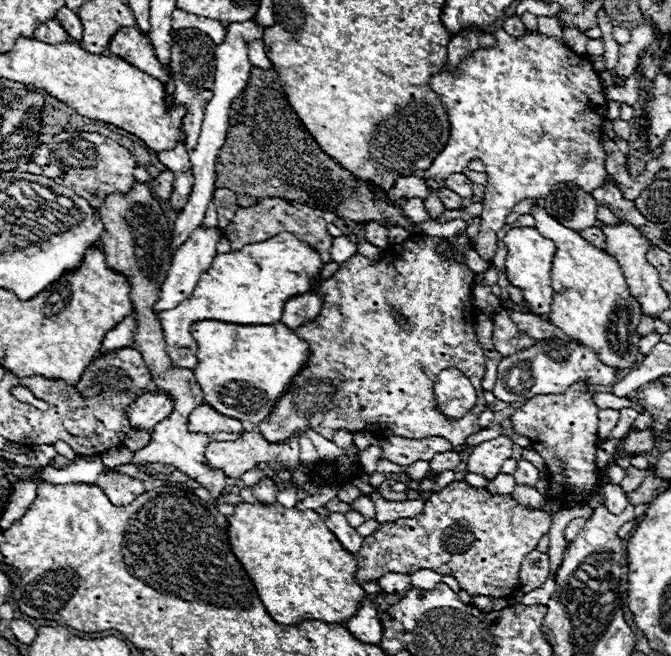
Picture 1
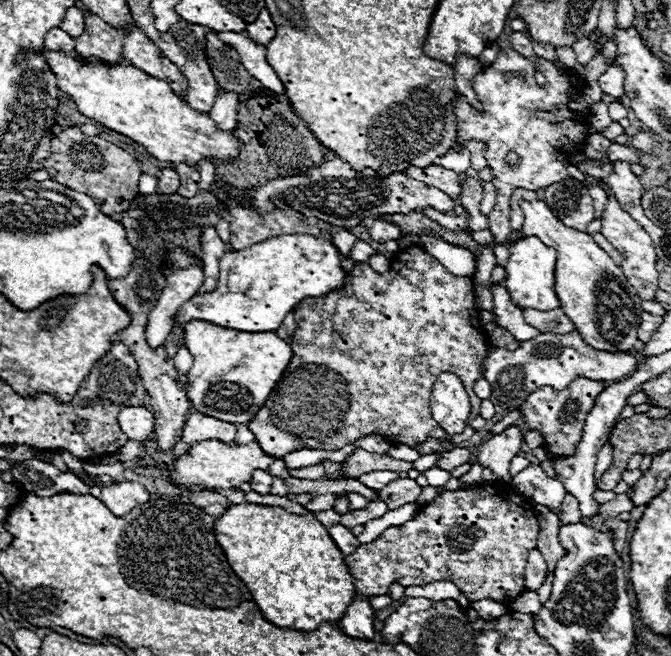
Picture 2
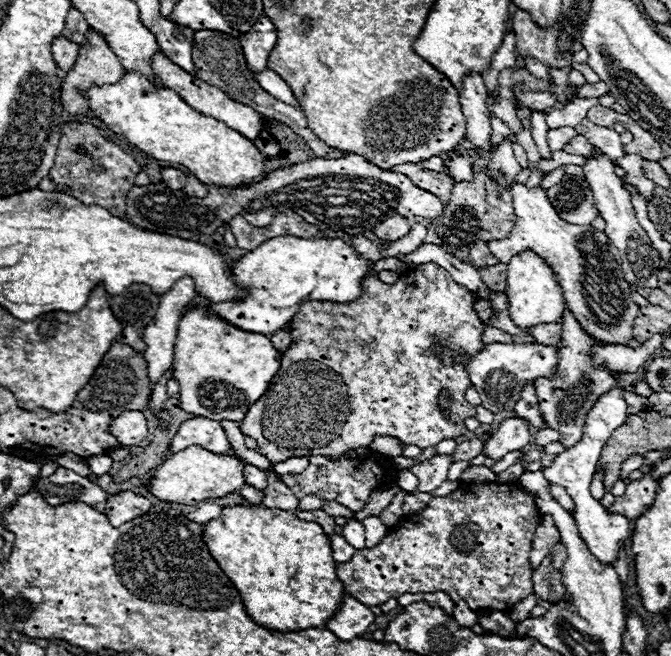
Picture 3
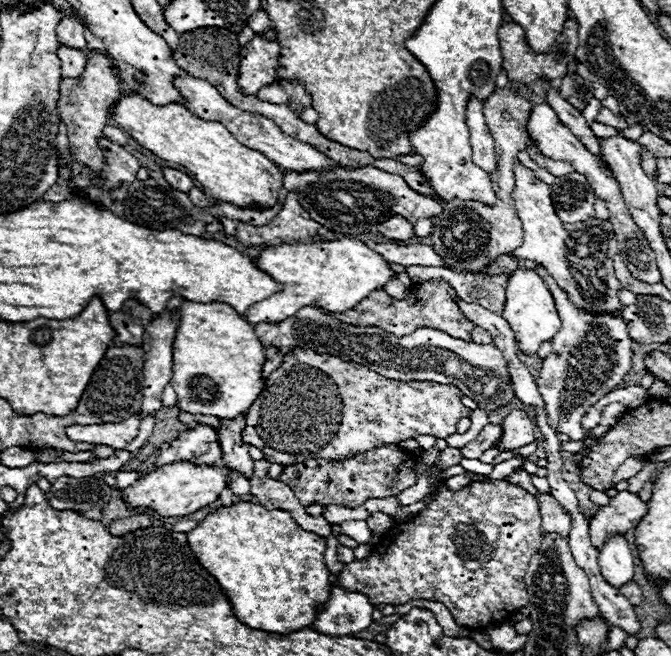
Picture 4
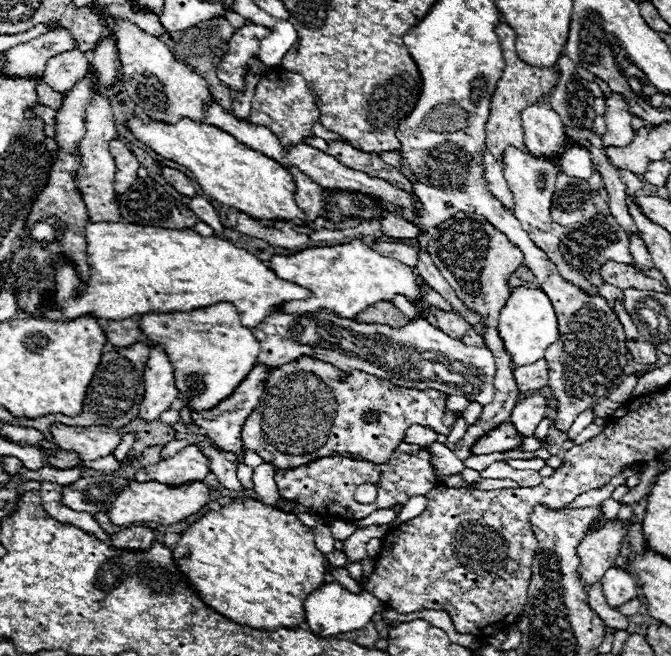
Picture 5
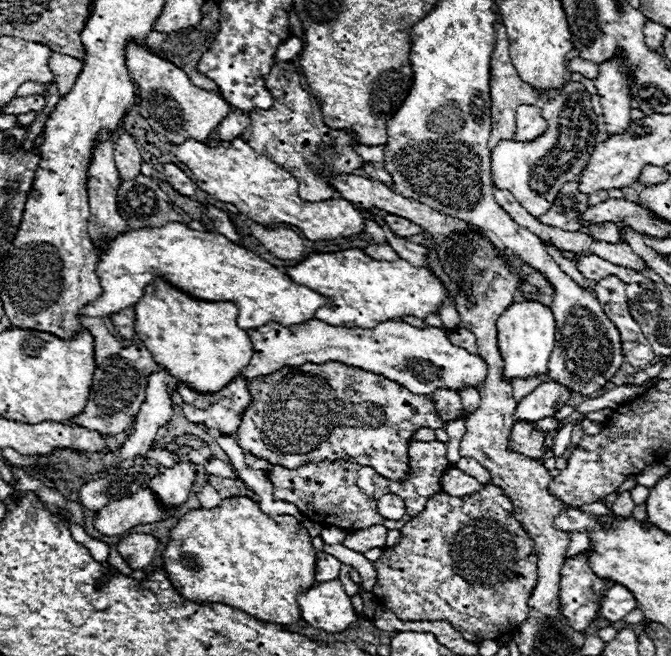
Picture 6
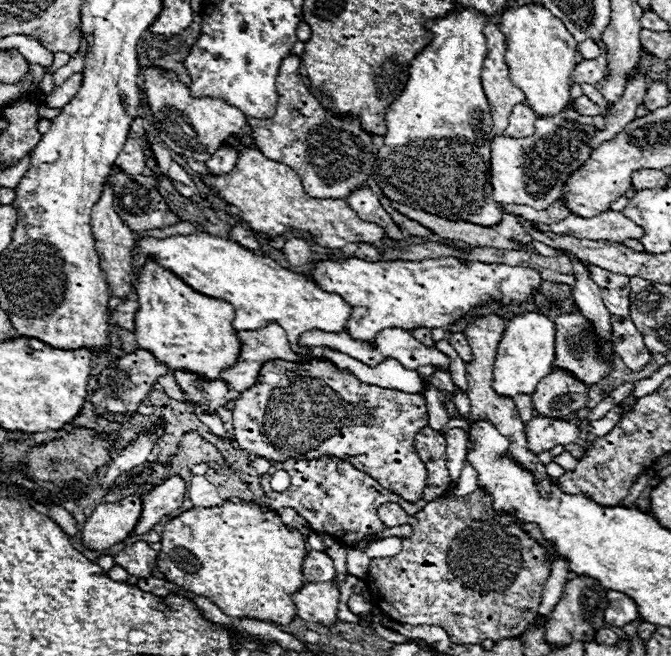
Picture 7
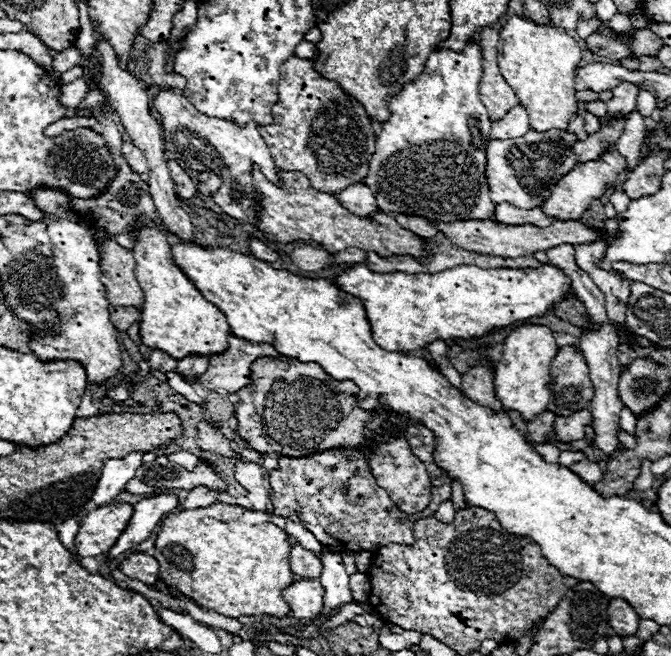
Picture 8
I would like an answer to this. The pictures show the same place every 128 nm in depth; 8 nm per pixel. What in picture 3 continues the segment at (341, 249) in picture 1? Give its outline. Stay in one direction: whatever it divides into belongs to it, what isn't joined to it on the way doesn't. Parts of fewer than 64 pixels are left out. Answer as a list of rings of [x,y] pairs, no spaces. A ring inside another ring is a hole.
[[[414,222],[414,224],[412,224],[412,228],[410,228],[410,232],[408,232],[404,238],[400,238],[400,240],[392,242],[388,250],[380,248],[380,254],[382,254],[384,258],[410,254],[410,252],[414,252],[414,250],[416,250],[420,244],[424,244],[424,238],[426,238],[426,234],[428,234],[428,228],[426,228],[424,224],[418,224],[418,222]]]

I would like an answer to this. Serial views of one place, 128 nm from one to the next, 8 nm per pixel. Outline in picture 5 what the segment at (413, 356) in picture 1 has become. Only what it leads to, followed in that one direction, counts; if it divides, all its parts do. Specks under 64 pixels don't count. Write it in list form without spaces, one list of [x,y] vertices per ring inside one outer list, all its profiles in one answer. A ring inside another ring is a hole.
[[[382,300],[380,304],[372,304],[370,308],[366,308],[364,312],[360,312],[360,316],[354,318],[356,322],[372,322],[372,324],[386,324],[390,328],[402,328],[408,322],[412,322],[410,318],[406,318],[392,302]],[[430,306],[430,314],[426,316],[426,320],[440,328],[442,332],[446,332],[448,336],[452,338],[462,338],[468,330],[470,330],[470,324],[464,322],[456,312],[446,312],[446,310],[438,310],[436,306]],[[300,356],[300,360],[282,364],[268,374],[264,396],[244,422],[242,444],[282,470],[338,454],[386,462],[414,424],[426,426],[436,434],[450,434],[454,420],[462,414],[450,412],[446,398],[448,394],[440,390],[394,386],[360,370],[342,372],[328,362]]]

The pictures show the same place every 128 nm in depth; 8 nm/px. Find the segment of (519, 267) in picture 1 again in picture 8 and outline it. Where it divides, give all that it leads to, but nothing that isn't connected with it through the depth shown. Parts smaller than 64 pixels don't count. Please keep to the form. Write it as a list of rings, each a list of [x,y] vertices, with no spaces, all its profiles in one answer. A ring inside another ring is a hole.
[[[524,322],[514,328],[502,346],[502,358],[494,368],[494,392],[506,410],[516,410],[524,420],[532,420],[538,412],[546,410],[550,402],[550,364],[558,352],[554,332],[544,324]]]

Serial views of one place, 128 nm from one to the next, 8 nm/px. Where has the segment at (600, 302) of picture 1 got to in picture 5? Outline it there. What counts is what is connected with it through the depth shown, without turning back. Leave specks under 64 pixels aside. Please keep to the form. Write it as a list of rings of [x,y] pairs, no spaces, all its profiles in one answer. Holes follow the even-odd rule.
[[[510,146],[504,152],[502,172],[514,196],[514,216],[518,218],[522,228],[532,236],[532,242],[544,254],[548,254],[552,264],[556,264],[558,272],[568,282],[576,284],[578,288],[582,288],[592,296],[600,296],[598,286],[604,284],[604,278],[600,276],[600,264],[604,264],[604,260],[620,260],[626,264],[632,262],[632,256],[628,250],[628,236],[610,214],[594,216],[594,220],[590,220],[588,232],[582,232],[583,223],[574,224],[573,230],[573,227],[560,226],[552,220],[550,206],[552,206],[554,182],[556,182],[556,176],[560,174],[554,162],[548,162],[546,158],[536,158],[532,154],[524,154],[518,148]]]

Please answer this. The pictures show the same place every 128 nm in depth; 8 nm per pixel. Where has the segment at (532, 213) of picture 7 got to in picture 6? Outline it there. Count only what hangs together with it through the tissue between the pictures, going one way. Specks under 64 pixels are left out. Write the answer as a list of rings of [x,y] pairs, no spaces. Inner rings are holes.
[[[578,182],[564,184],[558,196],[562,198],[554,200],[552,208],[540,216],[540,222],[562,230],[580,230],[580,216],[588,210],[588,196],[578,190]]]

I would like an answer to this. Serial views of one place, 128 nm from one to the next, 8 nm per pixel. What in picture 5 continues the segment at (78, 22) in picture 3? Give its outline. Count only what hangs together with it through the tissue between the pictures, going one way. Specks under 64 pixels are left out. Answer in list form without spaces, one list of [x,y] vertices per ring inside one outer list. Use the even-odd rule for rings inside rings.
[[[66,28],[42,34],[34,40],[30,40],[28,44],[18,44],[18,46],[10,48],[6,52],[8,62],[6,62],[4,70],[10,76],[34,76],[34,78],[38,76],[38,78],[42,78],[46,60],[60,52],[72,50],[74,46],[76,46],[74,36]]]

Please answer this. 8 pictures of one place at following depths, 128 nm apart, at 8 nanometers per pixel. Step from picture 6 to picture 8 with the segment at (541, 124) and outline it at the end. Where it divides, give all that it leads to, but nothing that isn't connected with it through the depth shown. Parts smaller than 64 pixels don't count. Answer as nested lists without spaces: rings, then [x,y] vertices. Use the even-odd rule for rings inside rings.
[[[514,106],[502,120],[492,122],[490,138],[520,138],[530,130],[528,112],[524,106]]]

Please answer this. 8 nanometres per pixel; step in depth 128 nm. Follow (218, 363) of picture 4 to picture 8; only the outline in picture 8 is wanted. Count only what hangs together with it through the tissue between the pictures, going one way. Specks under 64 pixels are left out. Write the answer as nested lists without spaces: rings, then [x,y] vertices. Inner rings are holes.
[[[142,228],[138,232],[132,232],[138,236],[136,246],[134,246],[134,258],[136,258],[136,278],[138,284],[142,286],[144,292],[144,304],[140,308],[140,340],[142,344],[154,348],[154,350],[162,350],[164,354],[182,360],[184,356],[214,356],[220,352],[228,350],[228,336],[230,336],[230,326],[228,320],[224,316],[224,312],[220,312],[220,308],[216,308],[212,302],[208,302],[196,288],[194,284],[188,280],[188,276],[172,262],[170,258],[170,242],[168,242],[168,234],[158,230],[158,228]]]

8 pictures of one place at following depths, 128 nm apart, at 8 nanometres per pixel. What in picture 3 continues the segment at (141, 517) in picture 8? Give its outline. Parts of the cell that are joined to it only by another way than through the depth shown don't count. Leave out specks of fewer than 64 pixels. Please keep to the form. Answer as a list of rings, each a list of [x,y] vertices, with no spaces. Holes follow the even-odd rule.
[[[194,416],[180,426],[178,434],[172,438],[170,454],[180,452],[180,450],[194,446],[194,444],[202,446],[210,452],[216,452],[216,454],[220,454],[220,452],[226,454],[230,450],[230,442],[228,442],[226,432],[220,426],[220,422],[208,420],[204,416]],[[110,474],[94,476],[94,478],[90,478],[90,480],[109,494],[114,494],[118,491],[118,483],[115,483],[114,480],[112,480]]]

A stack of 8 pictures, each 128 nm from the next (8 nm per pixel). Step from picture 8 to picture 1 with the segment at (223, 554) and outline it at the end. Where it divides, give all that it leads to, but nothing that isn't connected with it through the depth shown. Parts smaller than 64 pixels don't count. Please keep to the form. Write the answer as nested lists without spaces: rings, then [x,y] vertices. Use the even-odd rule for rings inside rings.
[[[238,504],[236,512],[228,518],[228,538],[232,544],[234,554],[238,556],[240,564],[248,568],[248,576],[256,584],[258,596],[266,606],[268,614],[286,626],[300,624],[304,620],[320,620],[328,624],[344,624],[348,622],[360,602],[366,598],[364,588],[356,582],[358,562],[354,554],[346,552],[346,548],[336,540],[334,532],[330,532],[314,510],[296,510],[284,508],[280,504]]]

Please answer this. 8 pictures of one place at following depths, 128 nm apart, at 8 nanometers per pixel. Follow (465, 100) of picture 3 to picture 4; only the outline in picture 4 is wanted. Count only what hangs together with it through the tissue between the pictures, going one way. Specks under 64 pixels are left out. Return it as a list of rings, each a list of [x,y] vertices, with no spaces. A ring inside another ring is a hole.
[[[470,96],[468,104],[466,104],[466,124],[468,124],[470,144],[472,144],[472,152],[474,152],[472,160],[476,164],[480,164],[480,168],[484,168],[488,174],[492,174],[496,170],[494,140],[486,126],[486,118],[484,118],[482,110],[484,110],[484,102],[478,100],[476,96]]]

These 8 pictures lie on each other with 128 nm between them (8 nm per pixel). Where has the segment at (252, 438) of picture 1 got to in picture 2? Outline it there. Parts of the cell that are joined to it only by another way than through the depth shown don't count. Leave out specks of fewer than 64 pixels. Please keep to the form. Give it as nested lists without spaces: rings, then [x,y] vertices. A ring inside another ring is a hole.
[[[204,440],[194,444],[188,454],[180,454],[176,460],[176,484],[186,486],[200,486],[206,490],[228,490],[228,488],[240,488],[242,482],[250,482],[254,470],[268,470],[268,466],[276,458],[268,456],[260,444],[248,442],[248,444],[224,444],[220,440]],[[322,463],[308,466],[308,468],[286,468],[290,476],[294,478],[302,478],[302,480],[326,480],[326,472]]]

